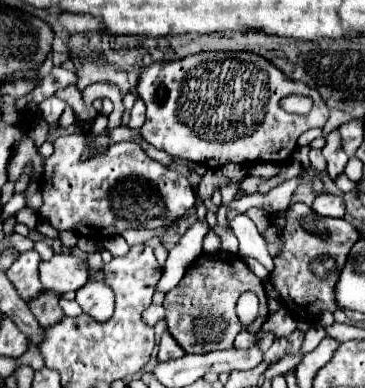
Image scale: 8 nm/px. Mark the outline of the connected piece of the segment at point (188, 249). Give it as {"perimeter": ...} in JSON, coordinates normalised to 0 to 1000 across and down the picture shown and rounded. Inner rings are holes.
{"perimeter":[[[537,572],[532,582],[521,582],[510,593],[510,603],[493,613],[493,624],[466,644],[455,686],[444,696],[444,716],[427,732],[427,753],[460,753],[471,737],[488,732],[488,722],[504,711],[504,696],[515,691],[515,680],[526,680],[526,670],[537,670],[537,660],[553,649],[553,619],[570,598],[570,577],[564,572]]]}

